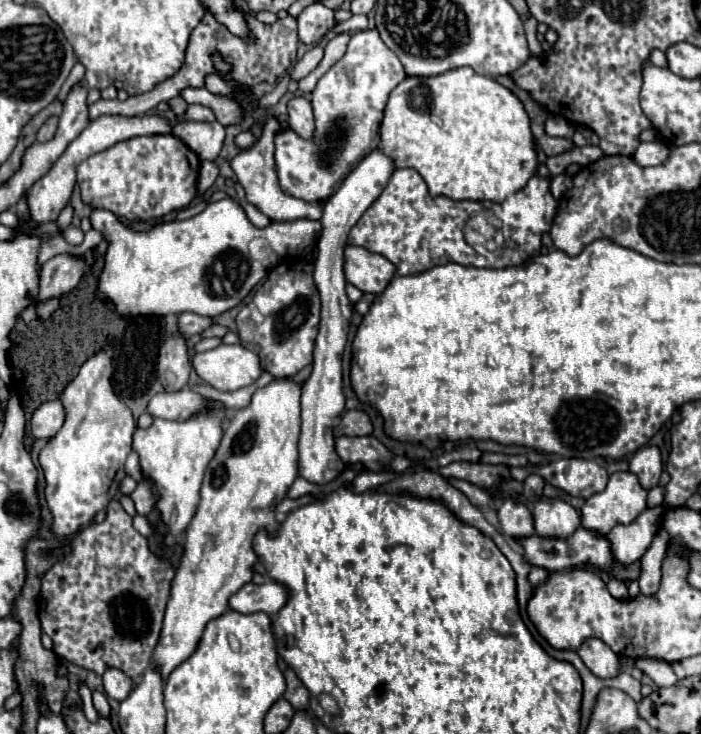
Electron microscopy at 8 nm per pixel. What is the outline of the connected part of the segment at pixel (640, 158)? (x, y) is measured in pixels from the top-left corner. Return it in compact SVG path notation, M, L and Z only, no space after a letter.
M641 143L633 153L633 161L641 167L649 167L663 163L667 155L669 155L669 147L665 143Z

